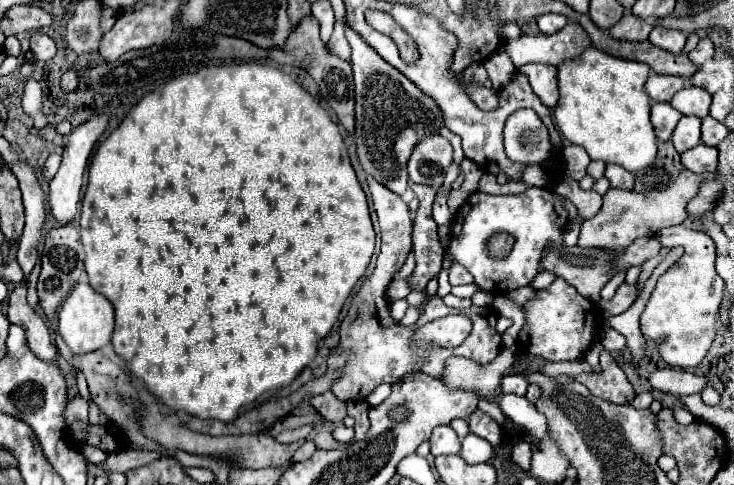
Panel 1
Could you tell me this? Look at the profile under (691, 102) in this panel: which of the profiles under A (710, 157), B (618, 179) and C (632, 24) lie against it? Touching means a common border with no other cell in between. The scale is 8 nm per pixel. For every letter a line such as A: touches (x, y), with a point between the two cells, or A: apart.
A: apart
B: apart
C: apart

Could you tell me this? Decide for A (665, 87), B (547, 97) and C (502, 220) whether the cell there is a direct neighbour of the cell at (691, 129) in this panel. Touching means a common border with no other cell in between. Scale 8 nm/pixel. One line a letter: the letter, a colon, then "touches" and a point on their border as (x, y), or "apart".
A: apart
B: apart
C: apart

